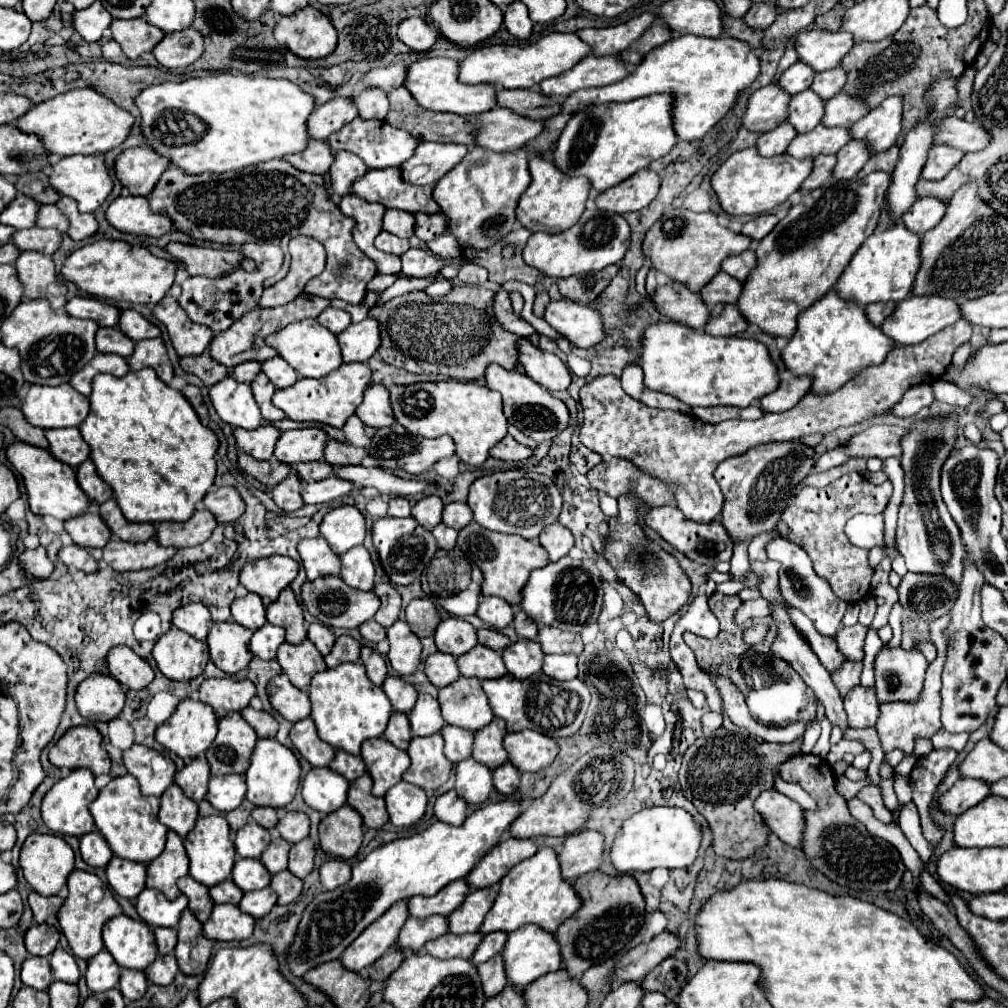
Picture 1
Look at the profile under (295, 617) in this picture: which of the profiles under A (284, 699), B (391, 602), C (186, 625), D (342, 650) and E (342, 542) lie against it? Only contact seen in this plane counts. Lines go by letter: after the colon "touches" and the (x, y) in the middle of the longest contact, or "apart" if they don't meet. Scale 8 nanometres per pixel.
A: apart
B: apart
C: apart
D: apart
E: apart

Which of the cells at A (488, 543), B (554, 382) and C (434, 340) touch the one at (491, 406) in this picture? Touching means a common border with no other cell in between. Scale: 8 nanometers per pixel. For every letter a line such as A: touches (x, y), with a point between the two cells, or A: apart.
A: apart
B: apart
C: touches (457, 379)

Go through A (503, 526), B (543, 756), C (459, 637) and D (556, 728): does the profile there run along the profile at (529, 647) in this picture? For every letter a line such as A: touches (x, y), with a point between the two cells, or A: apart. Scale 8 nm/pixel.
A: apart
B: apart
C: apart
D: touches (524, 678)

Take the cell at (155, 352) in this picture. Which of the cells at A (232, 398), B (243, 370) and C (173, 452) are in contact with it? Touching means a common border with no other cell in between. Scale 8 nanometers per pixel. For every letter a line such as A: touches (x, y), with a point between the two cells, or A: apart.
A: apart
B: apart
C: touches (154, 371)

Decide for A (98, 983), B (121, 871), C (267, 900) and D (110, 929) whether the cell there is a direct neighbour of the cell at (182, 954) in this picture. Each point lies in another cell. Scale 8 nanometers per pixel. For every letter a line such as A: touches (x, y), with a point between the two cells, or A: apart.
A: apart
B: apart
C: apart
D: apart

